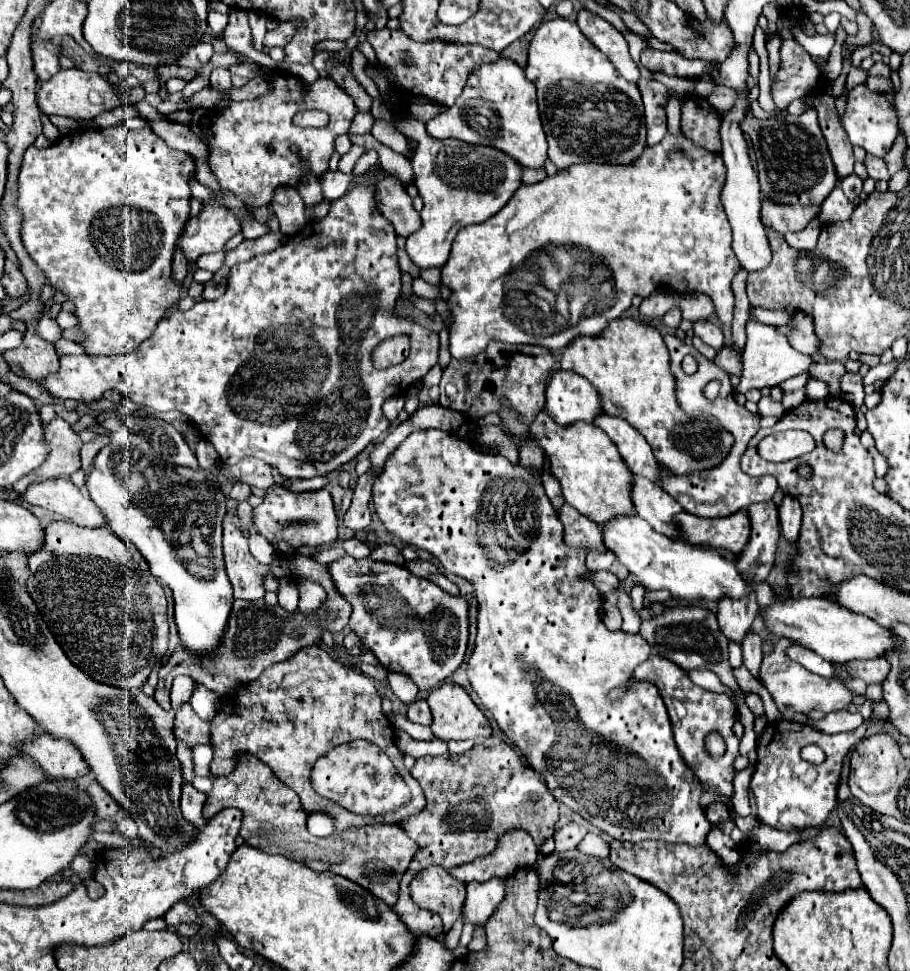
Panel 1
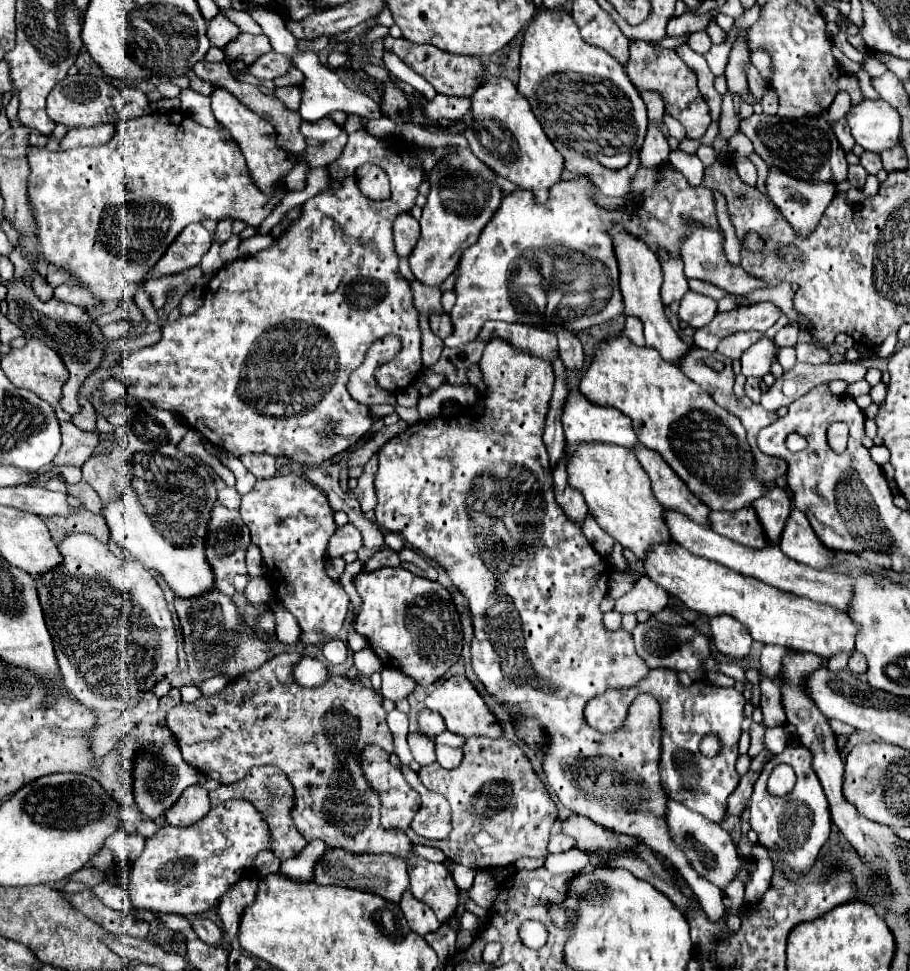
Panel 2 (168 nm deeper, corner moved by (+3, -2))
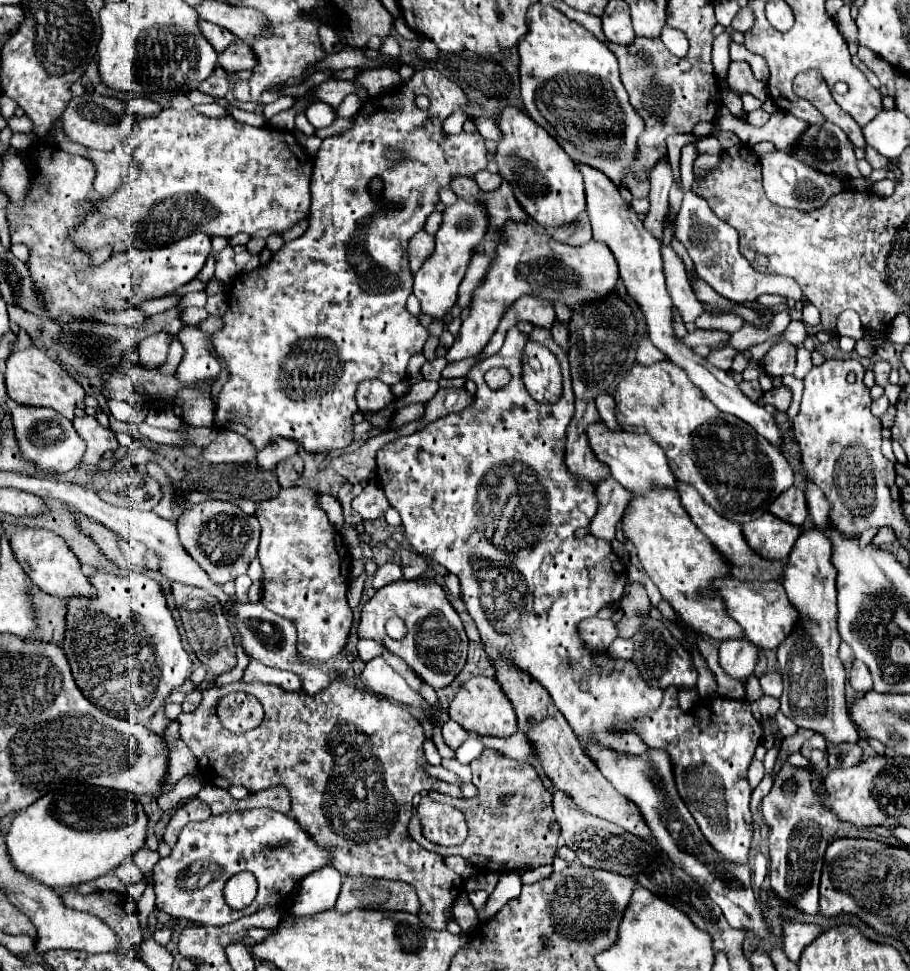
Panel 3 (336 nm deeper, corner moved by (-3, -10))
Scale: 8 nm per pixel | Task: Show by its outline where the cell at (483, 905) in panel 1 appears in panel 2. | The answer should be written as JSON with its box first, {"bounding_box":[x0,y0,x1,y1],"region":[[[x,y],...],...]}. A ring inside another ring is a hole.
{"bounding_box":[453,865,476,889],"region":[[[463,865],[453,867],[453,879],[455,879],[459,889],[469,889],[473,885],[475,875],[476,871],[469,869],[469,867],[463,867]]]}

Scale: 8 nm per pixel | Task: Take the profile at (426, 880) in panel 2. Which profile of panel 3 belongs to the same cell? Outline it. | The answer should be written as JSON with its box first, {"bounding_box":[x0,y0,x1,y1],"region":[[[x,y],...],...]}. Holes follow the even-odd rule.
{"bounding_box":[181,681,465,929],"region":[[[333,681],[319,695],[305,695],[303,691],[285,691],[269,683],[235,683],[227,687],[209,687],[201,693],[201,703],[191,713],[181,713],[181,739],[193,751],[199,761],[199,771],[215,787],[243,785],[249,793],[257,793],[269,787],[285,787],[291,797],[291,811],[295,819],[311,833],[311,837],[333,851],[333,867],[349,877],[375,877],[403,881],[417,889],[421,899],[419,919],[431,929],[445,929],[445,911],[459,897],[465,879],[445,865],[445,857],[423,849],[409,835],[409,819],[413,811],[413,797],[417,793],[455,793],[455,799],[463,799],[457,785],[449,785],[441,779],[429,777],[421,765],[427,765],[423,743],[425,733],[419,719],[389,699],[377,693],[359,689],[351,683]],[[231,691],[249,691],[255,695],[263,709],[265,719],[257,729],[247,733],[227,731],[215,713],[217,701]]]}

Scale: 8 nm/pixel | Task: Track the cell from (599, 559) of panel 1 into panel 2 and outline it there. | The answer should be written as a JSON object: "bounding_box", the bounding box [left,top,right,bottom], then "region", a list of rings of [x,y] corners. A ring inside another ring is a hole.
{"bounding_box":[583,515,615,559],"region":[[[587,515],[587,521],[585,521],[585,525],[583,525],[583,535],[589,539],[589,543],[593,545],[593,549],[599,551],[601,557],[609,559],[609,555],[611,555],[611,551],[613,551],[613,545],[615,545],[615,539],[613,539],[611,535],[605,535],[605,533],[597,527],[597,523],[593,523],[593,521],[589,519],[589,515]]]}

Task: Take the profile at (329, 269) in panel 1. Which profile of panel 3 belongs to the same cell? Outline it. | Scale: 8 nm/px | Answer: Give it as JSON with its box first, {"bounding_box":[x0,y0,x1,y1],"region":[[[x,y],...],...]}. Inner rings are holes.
{"bounding_box":[213,67,487,453],"region":[[[423,67],[417,69],[413,73],[413,77],[407,83],[401,83],[399,87],[393,87],[391,91],[385,91],[379,97],[369,99],[359,113],[353,117],[353,127],[341,135],[333,135],[323,139],[323,145],[315,157],[315,169],[313,169],[313,179],[311,179],[311,213],[309,213],[309,227],[307,231],[291,241],[285,243],[275,255],[273,261],[265,267],[259,267],[247,275],[237,275],[235,281],[231,283],[231,289],[227,293],[229,299],[229,311],[223,317],[225,327],[217,333],[213,333],[213,345],[215,345],[215,353],[221,355],[231,369],[231,377],[227,379],[227,383],[223,385],[217,405],[215,405],[215,427],[217,429],[231,429],[237,431],[241,435],[247,435],[247,439],[251,439],[255,443],[257,449],[263,449],[275,435],[283,435],[289,439],[295,439],[305,451],[309,453],[333,453],[339,449],[345,449],[351,439],[353,439],[353,413],[355,413],[355,389],[361,381],[365,379],[379,379],[383,383],[399,383],[405,379],[405,369],[409,359],[419,353],[429,337],[427,329],[417,321],[417,317],[413,317],[407,309],[405,309],[405,301],[411,295],[411,287],[413,287],[413,273],[409,269],[409,255],[407,255],[407,245],[409,239],[421,231],[425,227],[427,217],[435,211],[435,205],[439,203],[439,191],[443,187],[449,187],[451,181],[455,177],[473,177],[477,171],[487,167],[487,149],[485,149],[485,139],[475,131],[475,133],[467,133],[461,131],[457,135],[447,135],[443,131],[443,121],[455,113],[455,111],[465,111],[469,107],[469,97],[465,95],[465,91],[449,81],[445,75],[441,75],[437,69],[433,67]],[[425,95],[429,97],[429,107],[427,109],[419,109],[415,105],[415,97]],[[387,149],[401,149],[407,153],[407,161],[401,167],[391,167],[385,163],[383,155]],[[373,177],[383,181],[383,193],[381,195],[371,195],[369,191],[369,183],[373,181]]]}

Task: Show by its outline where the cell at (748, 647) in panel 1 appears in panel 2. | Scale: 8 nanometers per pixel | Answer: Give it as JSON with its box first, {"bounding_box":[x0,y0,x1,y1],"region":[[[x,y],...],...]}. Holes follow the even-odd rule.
{"bounding_box":[759,673,785,727],"region":[[[759,673],[759,689],[761,689],[761,711],[763,721],[769,721],[769,727],[777,727],[785,723],[785,709],[781,703],[781,691],[777,681]]]}

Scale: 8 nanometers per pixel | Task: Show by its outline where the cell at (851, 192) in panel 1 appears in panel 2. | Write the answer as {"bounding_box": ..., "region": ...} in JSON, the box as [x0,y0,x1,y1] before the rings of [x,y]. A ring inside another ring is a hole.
{"bounding_box":[847,165,867,189],"region":[[[861,165],[849,167],[849,175],[847,175],[847,181],[851,183],[851,187],[855,187],[855,189],[861,189],[861,187],[865,185],[865,179],[867,179],[867,171],[865,171]]]}

